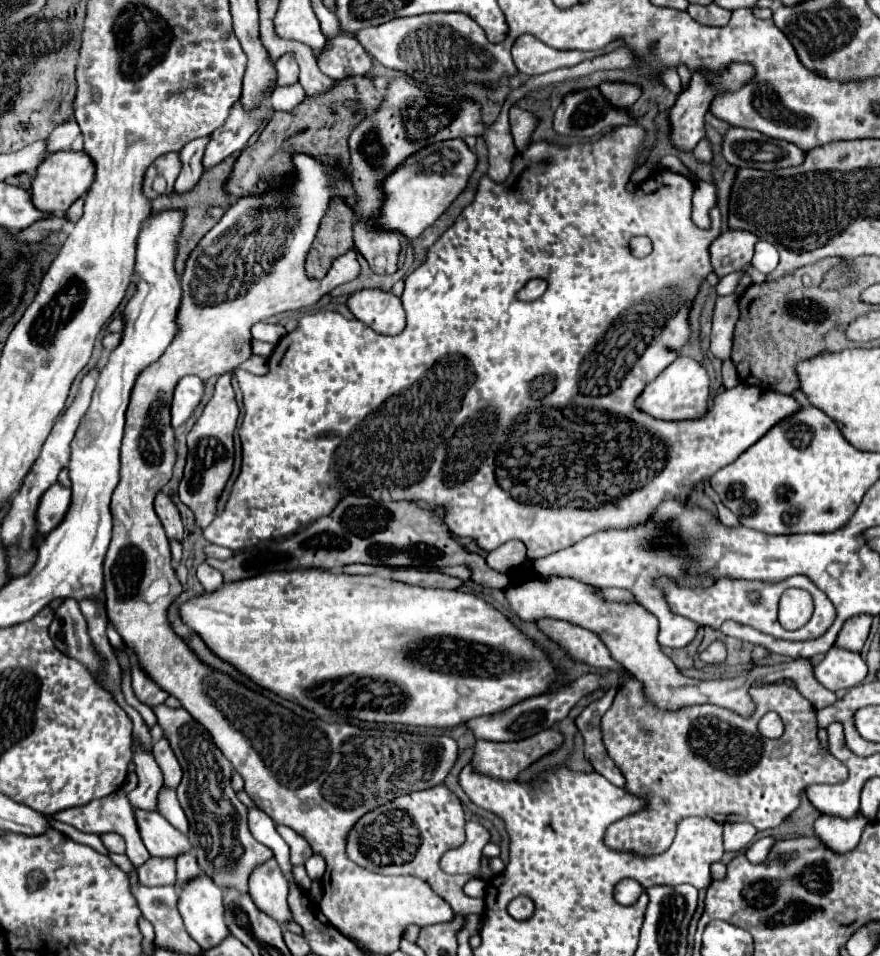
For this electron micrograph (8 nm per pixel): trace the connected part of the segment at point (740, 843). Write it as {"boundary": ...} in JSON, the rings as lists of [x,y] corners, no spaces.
{"boundary":[[[725,824],[725,850],[727,852],[745,852],[755,840],[757,830],[751,824]]]}

